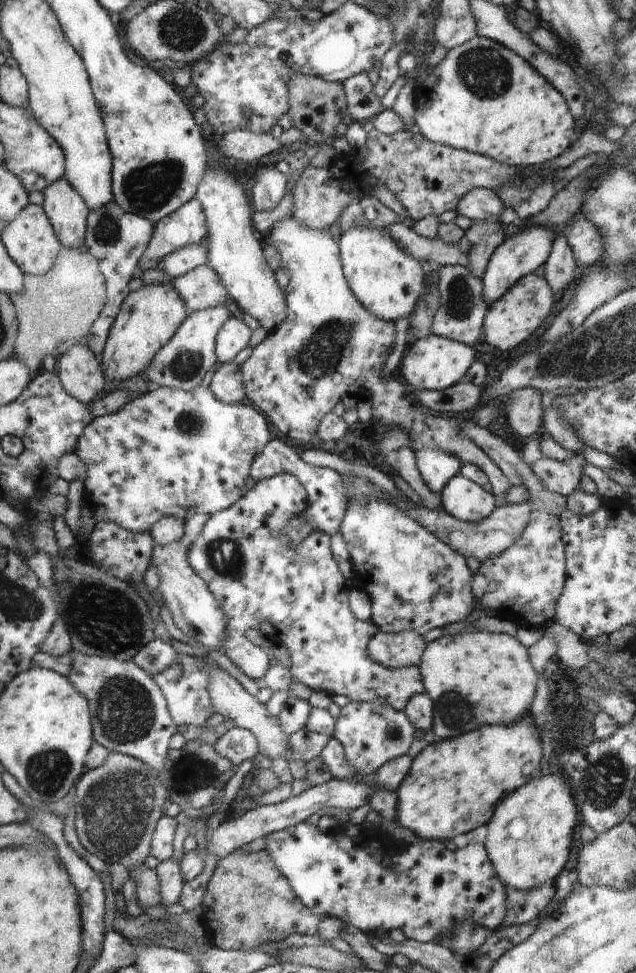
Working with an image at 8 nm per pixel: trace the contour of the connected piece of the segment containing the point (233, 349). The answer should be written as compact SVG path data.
M230 317L216 336L216 357L221 363L233 363L236 355L248 347L252 330L244 320Z

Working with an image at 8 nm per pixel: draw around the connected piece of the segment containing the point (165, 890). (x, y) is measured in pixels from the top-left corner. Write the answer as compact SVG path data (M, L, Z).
M169 856L163 862L159 862L155 870L163 905L167 907L179 902L184 884L184 878L180 874L180 861L177 862Z

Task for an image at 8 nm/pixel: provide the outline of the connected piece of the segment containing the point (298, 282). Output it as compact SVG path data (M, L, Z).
M288 216L282 218L270 230L265 243L274 246L281 256L280 268L289 272L290 280L283 290L286 298L286 318L276 328L276 332L269 333L267 338L252 350L250 358L239 366L247 403L265 416L274 431L285 435L286 438L289 437L290 441L299 447L310 442L319 443L316 432L322 418L332 412L344 396L366 398L372 404L371 422L376 430L404 428L410 434L414 452L418 448L438 448L442 452L458 456L462 465L478 466L489 479L491 494L496 503L502 505L508 488L513 485L504 476L504 472L474 442L470 442L470 438L466 438L460 432L460 424L464 424L465 417L432 416L424 412L423 408L415 402L415 398L406 390L404 381L398 373L382 378L382 366L387 362L386 358L389 358L392 342L395 342L395 323L382 320L376 314L369 312L352 294L344 277L339 245L329 230L300 226L292 216Z

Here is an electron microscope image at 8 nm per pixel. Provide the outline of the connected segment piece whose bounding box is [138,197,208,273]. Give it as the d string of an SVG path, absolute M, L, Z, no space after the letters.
M196 197L173 214L160 218L153 227L154 235L142 254L139 273L157 268L162 258L184 246L205 242L208 235L206 216Z

